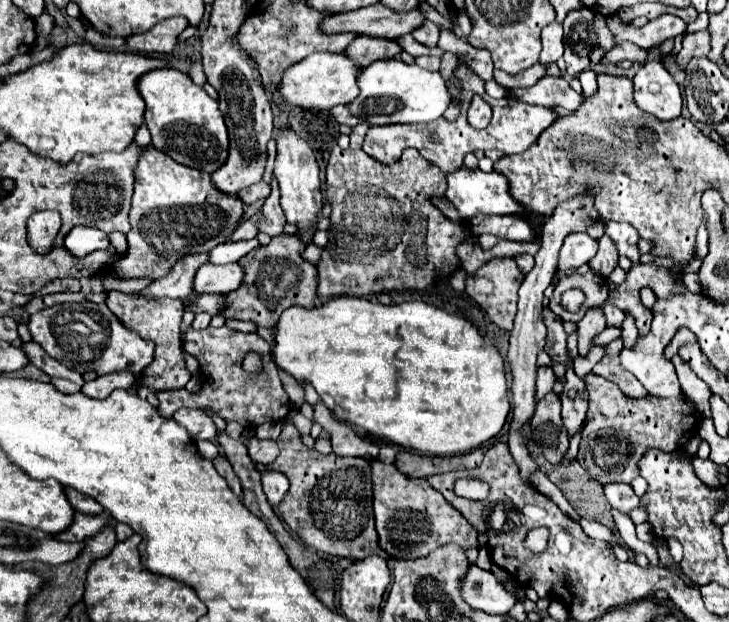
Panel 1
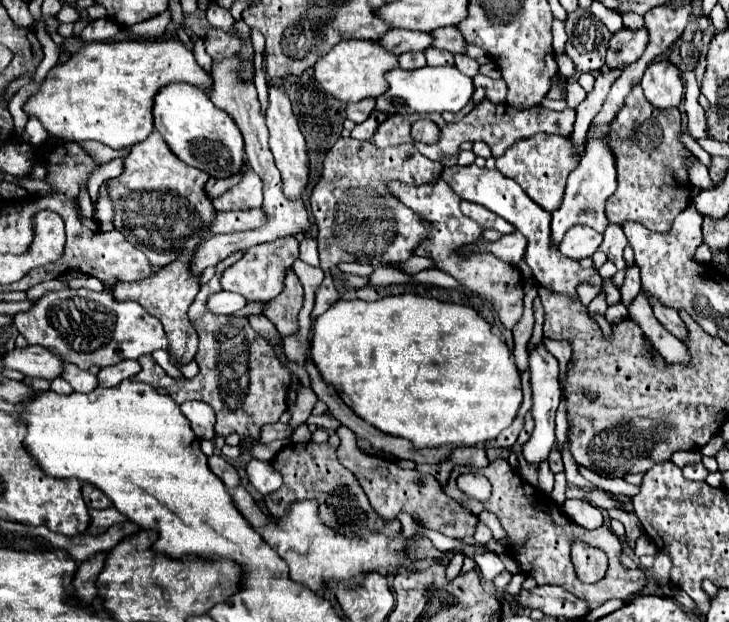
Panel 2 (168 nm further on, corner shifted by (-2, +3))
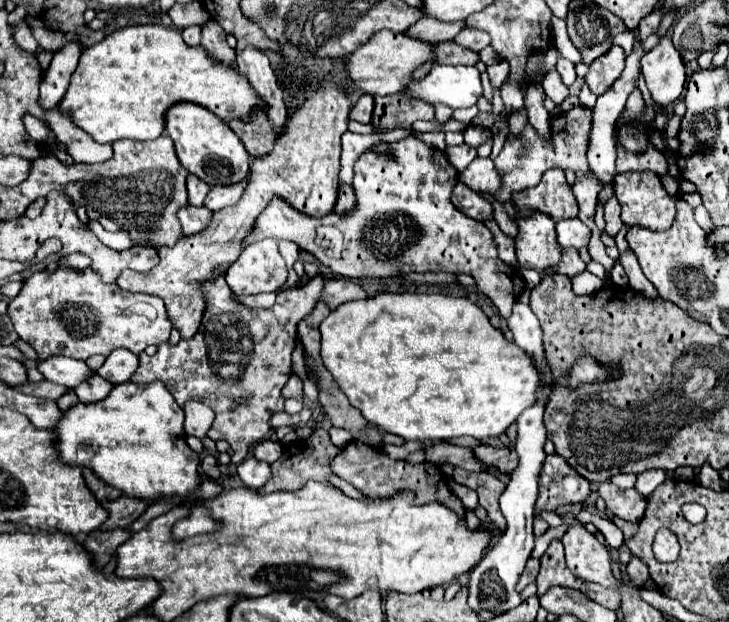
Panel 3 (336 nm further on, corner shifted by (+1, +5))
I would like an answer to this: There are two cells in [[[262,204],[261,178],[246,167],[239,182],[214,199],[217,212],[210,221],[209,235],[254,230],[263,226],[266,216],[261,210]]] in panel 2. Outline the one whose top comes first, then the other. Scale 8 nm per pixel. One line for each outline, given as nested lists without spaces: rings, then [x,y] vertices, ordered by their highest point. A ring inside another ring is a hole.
[[[248,167],[244,168],[242,178],[230,187],[225,194],[214,199],[217,211],[250,210],[261,208],[263,188],[261,178]]]
[[[261,208],[217,211],[213,221],[210,221],[209,235],[254,230],[265,222],[266,216]]]

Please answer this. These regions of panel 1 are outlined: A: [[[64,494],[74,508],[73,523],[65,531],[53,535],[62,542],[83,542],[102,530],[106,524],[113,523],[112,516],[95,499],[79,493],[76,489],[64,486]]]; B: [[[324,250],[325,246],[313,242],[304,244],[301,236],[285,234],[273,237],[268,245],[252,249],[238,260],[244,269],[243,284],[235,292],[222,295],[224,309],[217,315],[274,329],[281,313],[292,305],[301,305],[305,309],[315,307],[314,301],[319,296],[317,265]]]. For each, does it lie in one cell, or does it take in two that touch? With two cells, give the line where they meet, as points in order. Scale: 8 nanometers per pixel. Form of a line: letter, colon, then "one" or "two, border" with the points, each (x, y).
A: two, border (104, 511), (98, 514), (75, 512)
B: two, border (307, 244), (300, 254), (316, 266)

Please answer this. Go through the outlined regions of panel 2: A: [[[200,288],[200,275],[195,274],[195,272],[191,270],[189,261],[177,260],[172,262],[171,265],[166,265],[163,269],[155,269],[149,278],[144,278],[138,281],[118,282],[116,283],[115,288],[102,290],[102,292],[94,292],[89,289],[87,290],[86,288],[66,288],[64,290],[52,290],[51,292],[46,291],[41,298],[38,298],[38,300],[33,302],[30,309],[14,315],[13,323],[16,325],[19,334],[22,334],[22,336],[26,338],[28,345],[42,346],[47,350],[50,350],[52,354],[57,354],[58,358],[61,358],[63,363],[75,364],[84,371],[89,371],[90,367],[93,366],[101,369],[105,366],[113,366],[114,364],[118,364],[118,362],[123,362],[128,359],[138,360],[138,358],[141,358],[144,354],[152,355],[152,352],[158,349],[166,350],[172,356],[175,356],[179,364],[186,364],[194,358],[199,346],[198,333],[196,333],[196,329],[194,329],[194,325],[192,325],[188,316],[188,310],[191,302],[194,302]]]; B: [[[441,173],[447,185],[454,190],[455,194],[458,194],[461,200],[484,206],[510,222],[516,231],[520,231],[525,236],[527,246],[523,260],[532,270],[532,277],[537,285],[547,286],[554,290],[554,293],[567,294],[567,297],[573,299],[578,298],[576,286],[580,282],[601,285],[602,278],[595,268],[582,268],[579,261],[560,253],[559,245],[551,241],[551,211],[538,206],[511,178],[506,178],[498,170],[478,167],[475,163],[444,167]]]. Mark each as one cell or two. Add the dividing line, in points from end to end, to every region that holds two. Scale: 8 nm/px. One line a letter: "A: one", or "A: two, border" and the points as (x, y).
A: two, border (111, 289), (111, 293), (117, 299), (137, 301), (158, 320), (168, 341), (167, 350)
B: one

